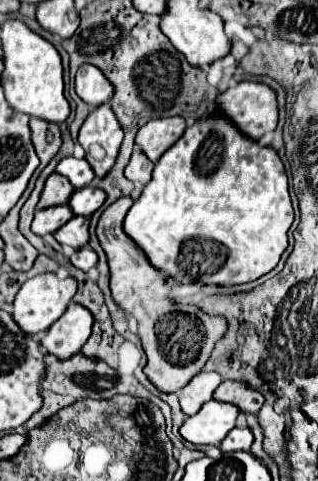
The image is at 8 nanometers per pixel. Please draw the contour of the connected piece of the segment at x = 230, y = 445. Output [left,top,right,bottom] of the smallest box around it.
[219,426,253,452]

